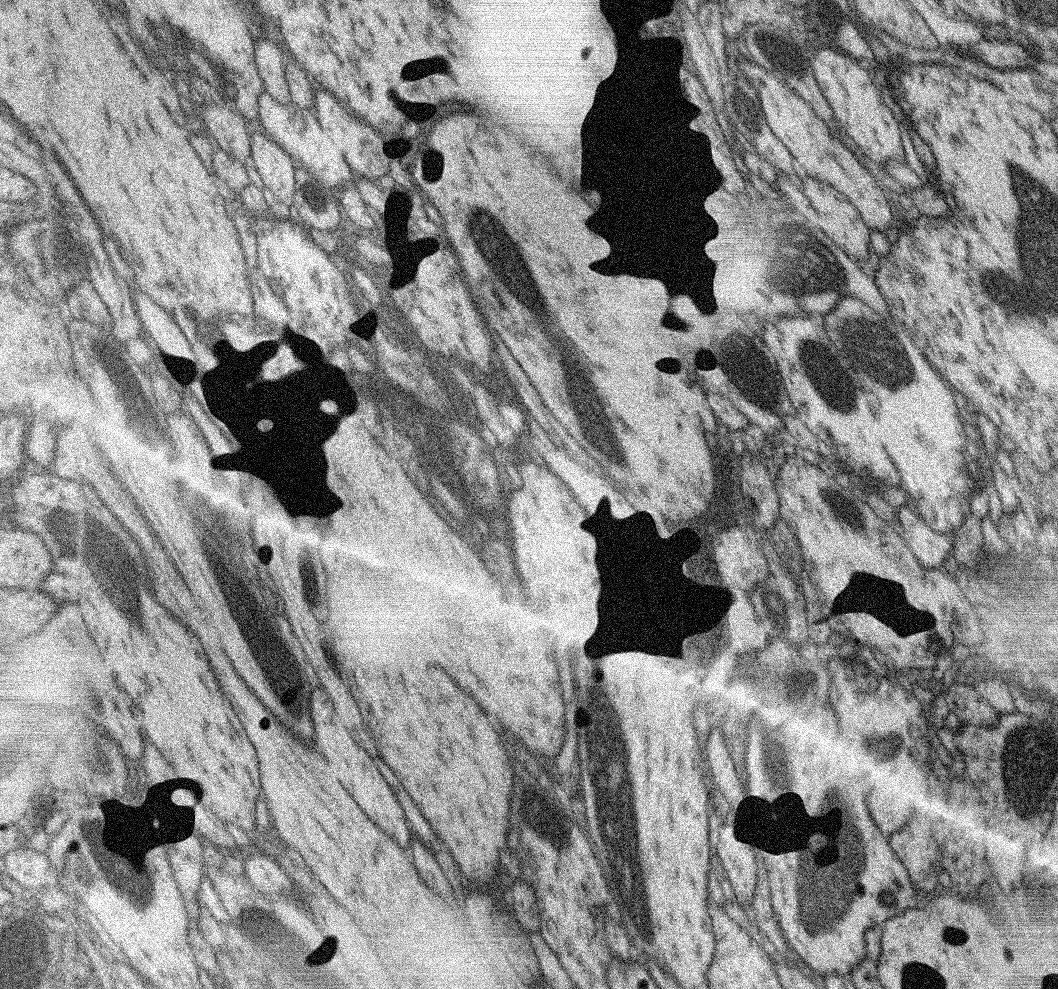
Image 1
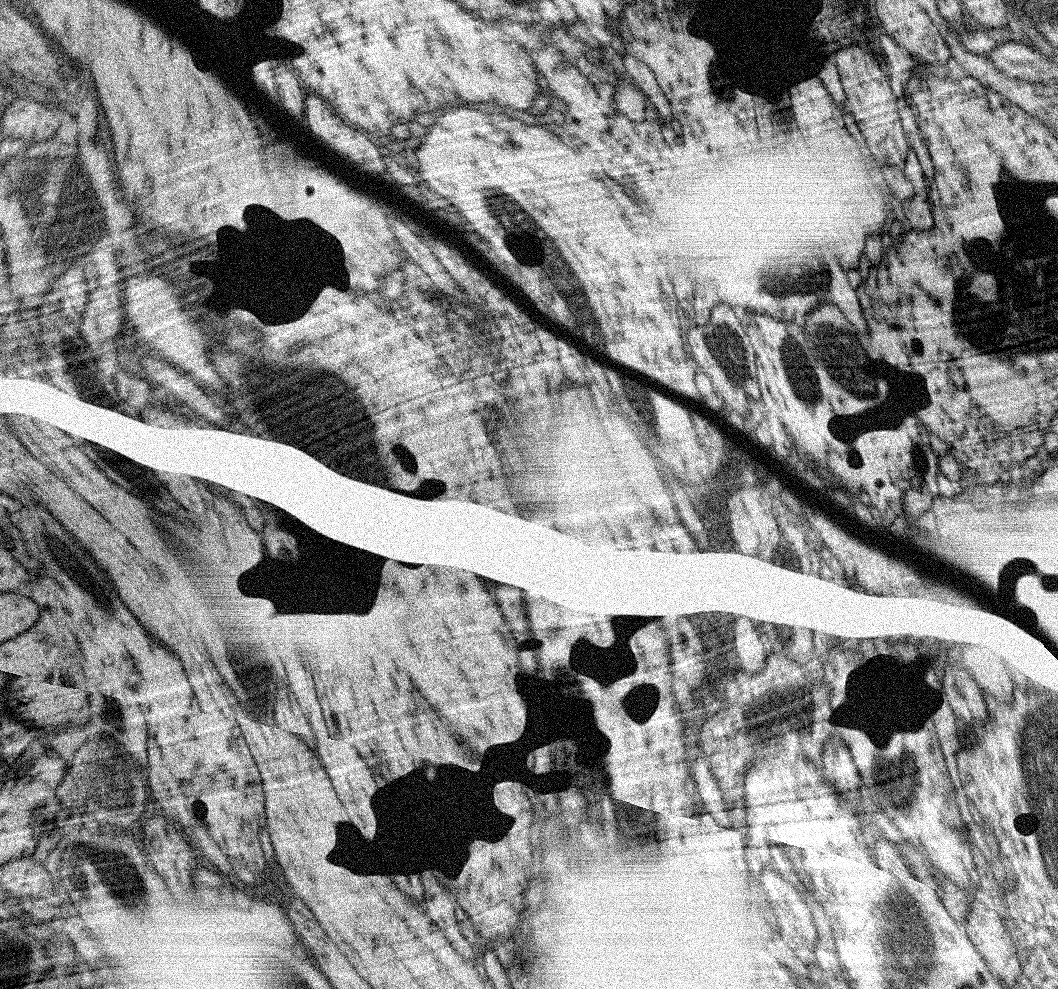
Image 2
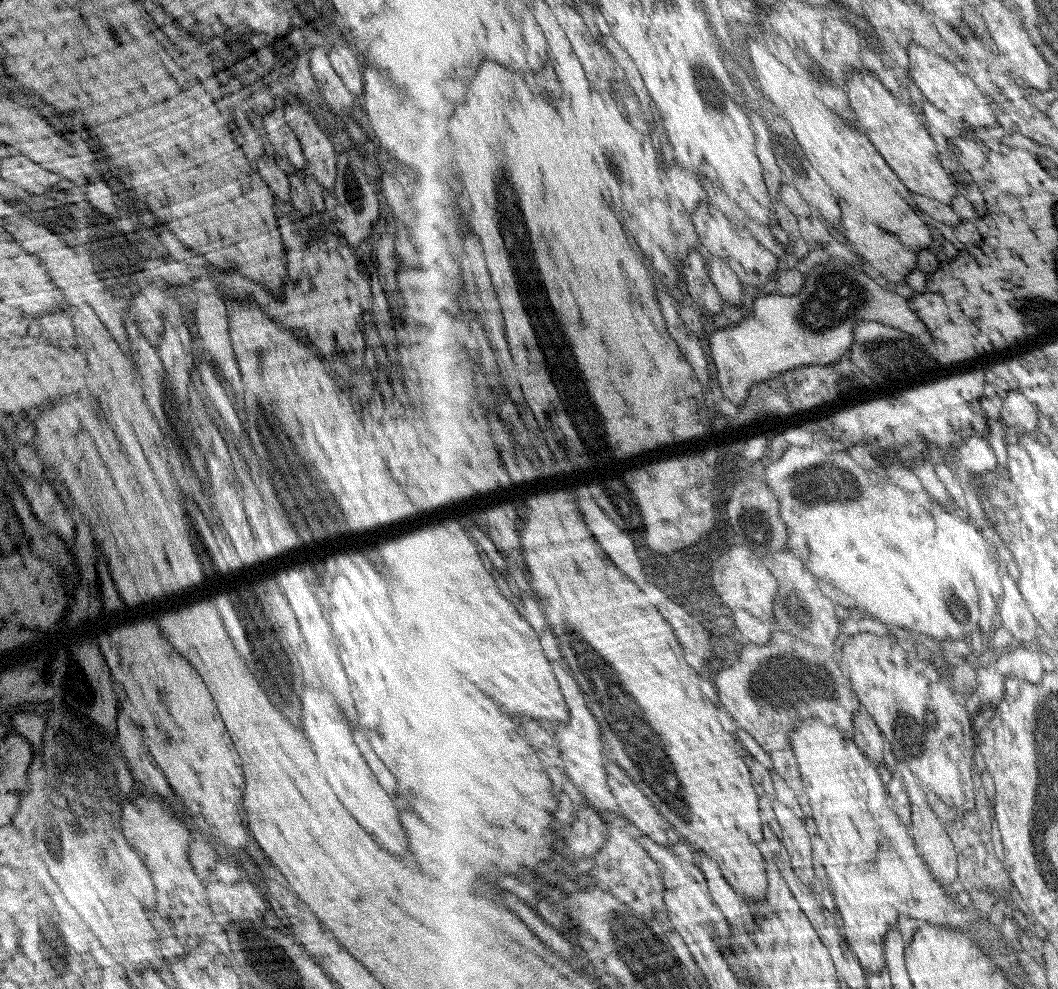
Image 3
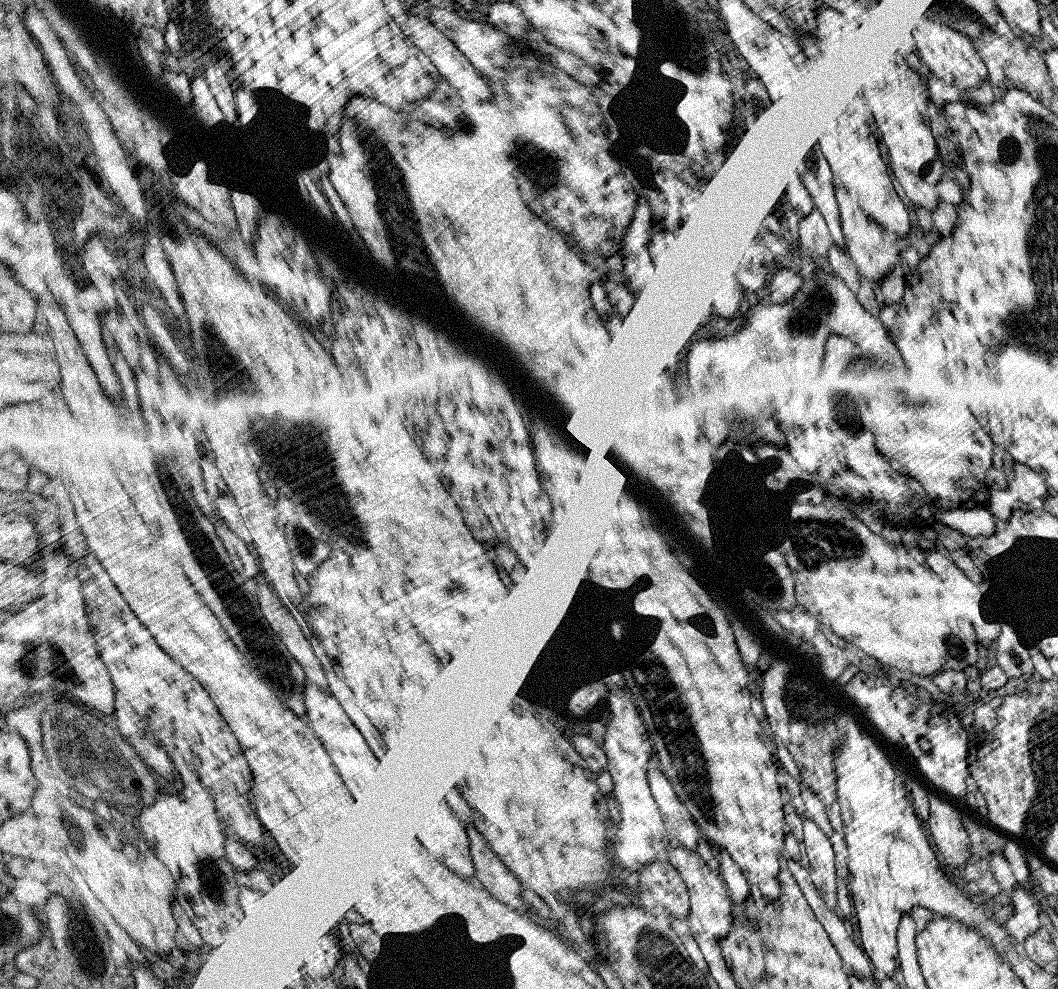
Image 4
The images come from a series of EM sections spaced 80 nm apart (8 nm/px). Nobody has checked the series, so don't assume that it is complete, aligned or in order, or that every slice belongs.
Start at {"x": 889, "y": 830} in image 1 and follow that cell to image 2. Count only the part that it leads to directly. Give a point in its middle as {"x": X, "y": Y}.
{"x": 892, "y": 866}

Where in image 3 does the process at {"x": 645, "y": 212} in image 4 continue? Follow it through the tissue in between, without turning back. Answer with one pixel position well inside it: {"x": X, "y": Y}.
{"x": 702, "y": 292}

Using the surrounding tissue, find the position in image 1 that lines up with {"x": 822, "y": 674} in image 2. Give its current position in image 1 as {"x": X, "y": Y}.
{"x": 824, "y": 674}

